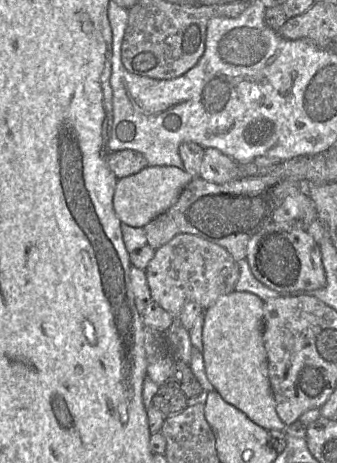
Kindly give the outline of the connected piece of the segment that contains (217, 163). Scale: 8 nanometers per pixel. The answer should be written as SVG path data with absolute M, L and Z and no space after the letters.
M215 148L204 149L198 177L217 184L241 179L238 163Z

